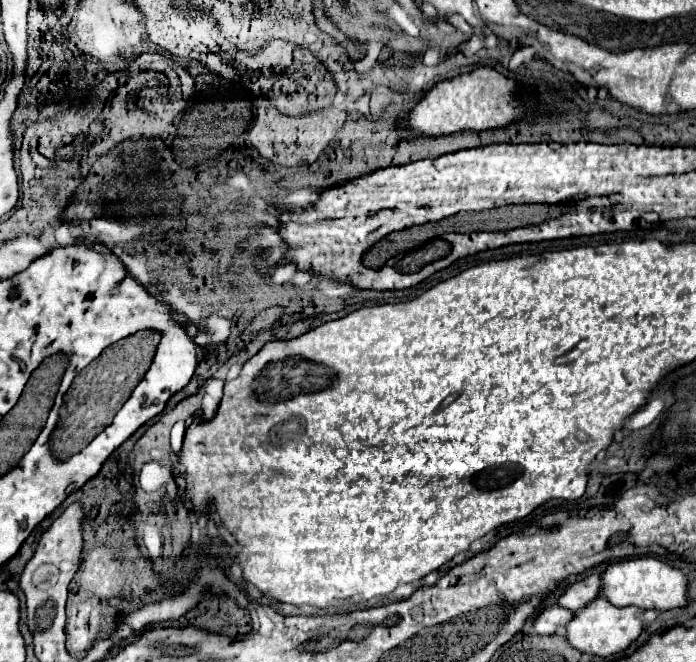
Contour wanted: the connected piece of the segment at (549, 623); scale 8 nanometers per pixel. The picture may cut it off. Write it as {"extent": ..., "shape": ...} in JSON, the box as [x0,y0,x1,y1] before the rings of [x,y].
{"extent":[534,606,574,634],"shape":[[[552,606],[552,608],[544,608],[538,616],[536,616],[536,622],[534,622],[534,630],[538,634],[556,634],[558,628],[564,628],[570,620],[574,618],[574,612],[572,610],[566,610],[566,608],[560,608],[560,606]]]}

